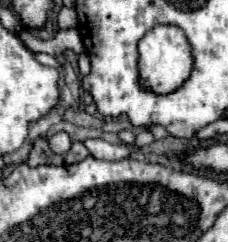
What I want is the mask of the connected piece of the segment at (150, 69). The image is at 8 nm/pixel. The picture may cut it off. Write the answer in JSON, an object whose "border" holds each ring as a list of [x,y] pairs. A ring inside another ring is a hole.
{"border":[[[154,26],[150,32],[142,36],[138,42],[138,72],[140,72],[140,84],[148,92],[156,92],[160,96],[176,92],[176,88],[182,88],[182,84],[192,74],[194,56],[190,42],[178,26]]]}

